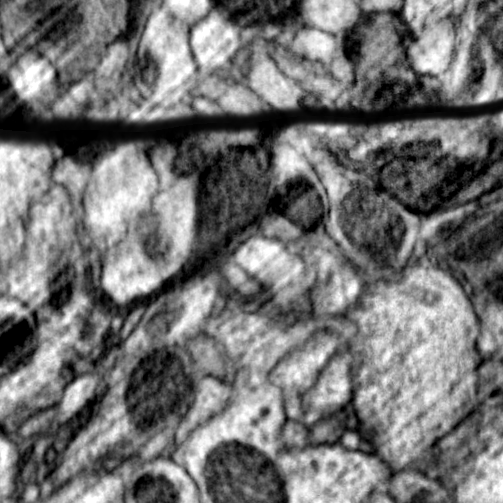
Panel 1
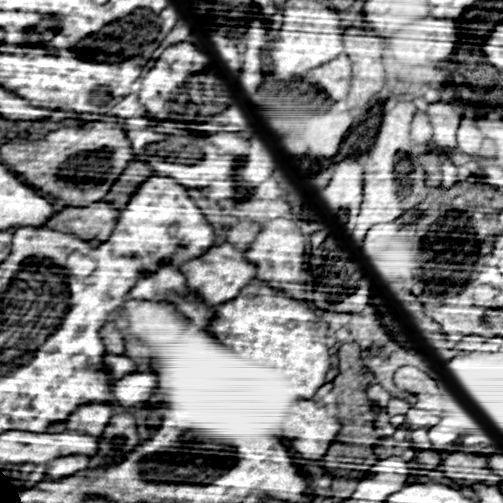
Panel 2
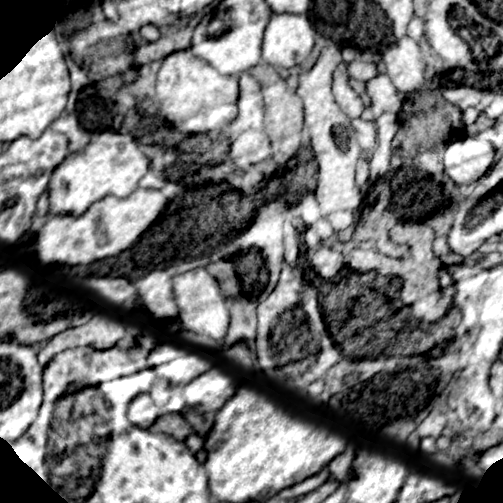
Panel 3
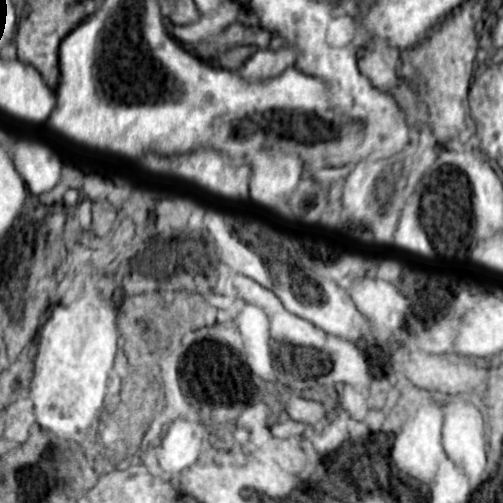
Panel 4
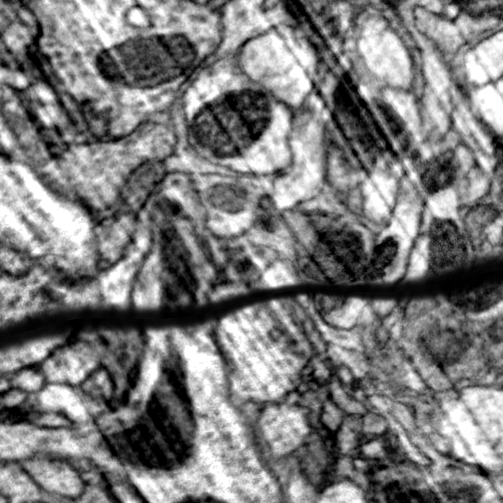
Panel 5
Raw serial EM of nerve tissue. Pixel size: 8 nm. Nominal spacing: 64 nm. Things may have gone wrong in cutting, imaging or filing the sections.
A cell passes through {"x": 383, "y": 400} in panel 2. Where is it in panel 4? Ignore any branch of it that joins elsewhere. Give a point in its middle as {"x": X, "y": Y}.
{"x": 119, "y": 198}

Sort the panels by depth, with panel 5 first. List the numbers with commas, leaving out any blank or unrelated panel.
5, 4, 2, 1, 3

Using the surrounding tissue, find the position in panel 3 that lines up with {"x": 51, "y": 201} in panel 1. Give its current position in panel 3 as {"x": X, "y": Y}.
{"x": 38, "y": 140}

